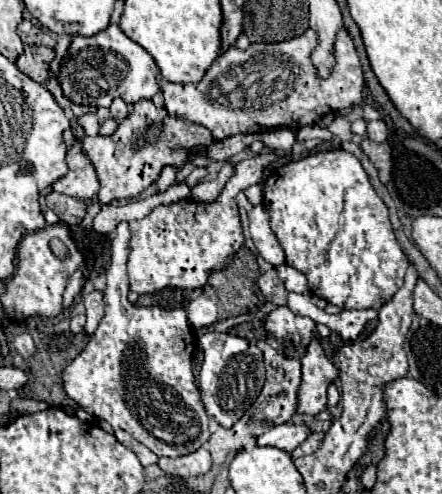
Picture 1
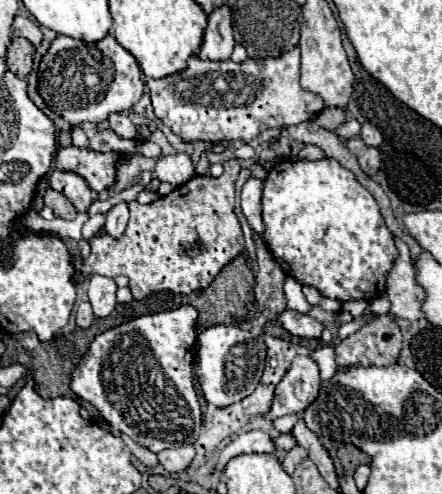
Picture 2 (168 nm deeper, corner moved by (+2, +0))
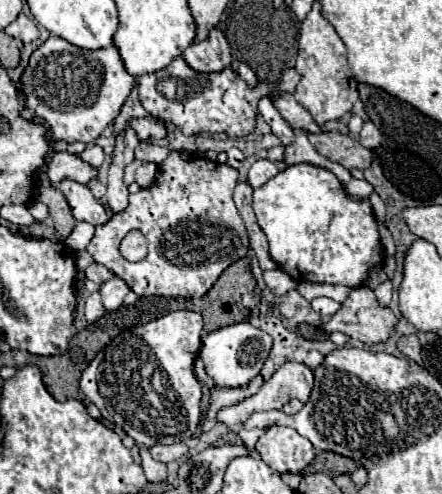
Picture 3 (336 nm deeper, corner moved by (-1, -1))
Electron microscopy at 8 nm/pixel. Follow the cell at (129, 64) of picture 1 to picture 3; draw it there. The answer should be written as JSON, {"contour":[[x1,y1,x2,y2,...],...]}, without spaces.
{"contour":[[51,35,31,55,29,67,23,73,23,93,27,97,23,117,33,117,33,113,35,113,41,119,45,119,45,123,49,125,51,137,55,141,65,139,67,143,73,143,73,141,95,143,95,139,101,135,101,131,115,121,115,117,119,115,119,111,133,87,135,87,135,77,127,73,123,59,119,57,119,49,115,49,115,45,87,51,87,49,75,47,73,43,69,43,57,35]]}

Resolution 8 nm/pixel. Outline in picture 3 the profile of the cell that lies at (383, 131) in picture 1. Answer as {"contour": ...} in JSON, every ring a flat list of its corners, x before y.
{"contour":[[367,121,365,125,363,125,363,129,361,129,361,137,359,137,359,141,361,141,361,145,363,147,367,147,367,149,375,149,375,147,379,147,381,145,381,131,371,123,371,121]]}

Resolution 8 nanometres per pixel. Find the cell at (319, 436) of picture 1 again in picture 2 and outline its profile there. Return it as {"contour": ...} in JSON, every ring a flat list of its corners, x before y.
{"contour":[[296,446,292,452,288,452,288,456,282,460,282,468,288,472,288,474,292,474,294,472,294,468,302,462,306,458,306,450,302,448,302,446]]}

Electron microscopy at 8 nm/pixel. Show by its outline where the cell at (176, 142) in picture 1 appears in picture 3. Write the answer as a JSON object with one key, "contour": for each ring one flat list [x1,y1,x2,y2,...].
{"contour":[[61,151,61,153,55,153,53,159,49,161,47,175,49,175,51,183,59,183,63,179,73,179,77,183,87,185,91,179,97,177,97,169,93,165,87,165,81,157,73,155,73,153]]}

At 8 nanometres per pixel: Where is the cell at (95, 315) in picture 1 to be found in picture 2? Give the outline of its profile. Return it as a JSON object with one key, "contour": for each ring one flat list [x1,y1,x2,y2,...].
{"contour":[[94,274,90,278,90,288,88,288,88,300,94,308,96,316,108,316,114,306,116,306,116,282,114,278,106,278,106,276,98,276]]}

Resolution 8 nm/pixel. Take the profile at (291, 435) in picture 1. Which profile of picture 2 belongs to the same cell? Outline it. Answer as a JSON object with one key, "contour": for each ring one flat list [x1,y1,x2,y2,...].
{"contour":[[246,432,246,434,236,436,226,448,220,450,218,462,214,464,214,474,222,474,222,470,228,464,230,458,234,458,238,454,254,454,254,452,272,454,270,434,266,434,266,432]]}

